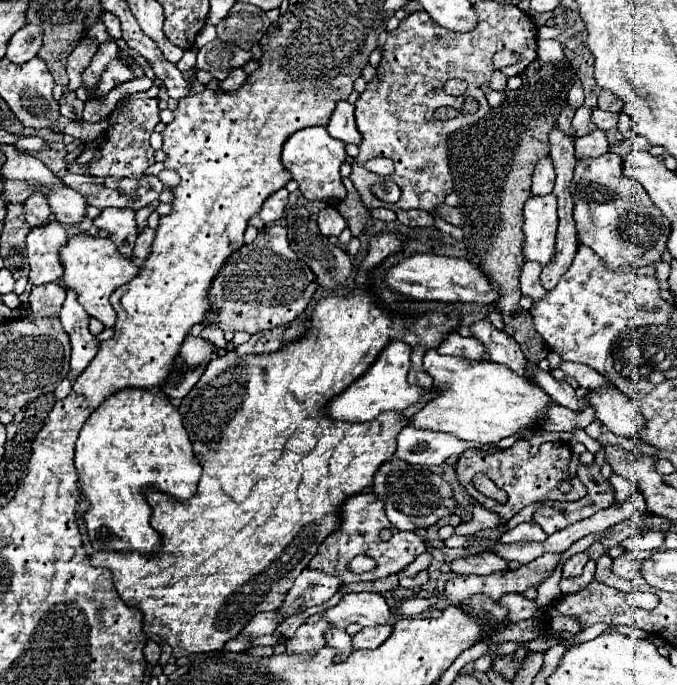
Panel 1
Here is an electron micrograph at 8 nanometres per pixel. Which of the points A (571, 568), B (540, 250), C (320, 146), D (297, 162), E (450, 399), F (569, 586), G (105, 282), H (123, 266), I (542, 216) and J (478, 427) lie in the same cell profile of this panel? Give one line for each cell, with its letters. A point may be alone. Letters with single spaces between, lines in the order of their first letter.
A
B I
C D
E J
F
G H

